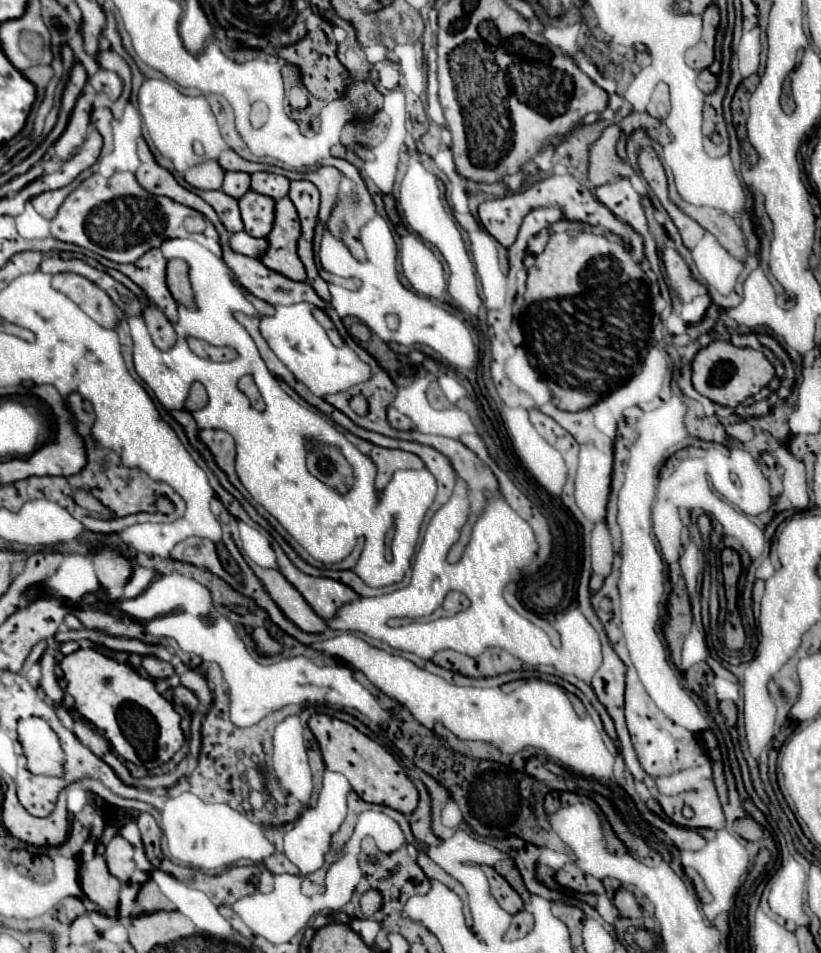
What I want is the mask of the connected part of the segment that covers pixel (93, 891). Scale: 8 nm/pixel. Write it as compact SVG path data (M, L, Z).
M95 855L85 865L85 873L81 875L81 889L85 897L101 911L109 911L117 907L121 881L109 873L105 859Z

